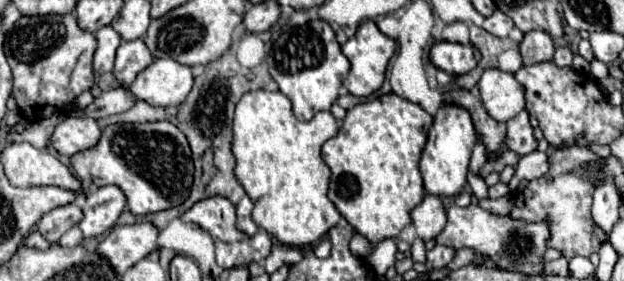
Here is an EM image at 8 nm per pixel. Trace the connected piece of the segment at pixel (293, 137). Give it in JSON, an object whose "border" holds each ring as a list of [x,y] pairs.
{"border":[[[251,91],[241,97],[235,109],[233,121],[233,153],[237,159],[235,175],[245,187],[245,193],[253,201],[253,221],[273,235],[279,243],[289,247],[303,247],[321,241],[331,227],[341,219],[339,211],[327,197],[327,187],[331,179],[331,169],[321,159],[321,145],[335,137],[339,125],[331,111],[317,113],[311,121],[295,119],[291,111],[291,101],[281,91]]]}

